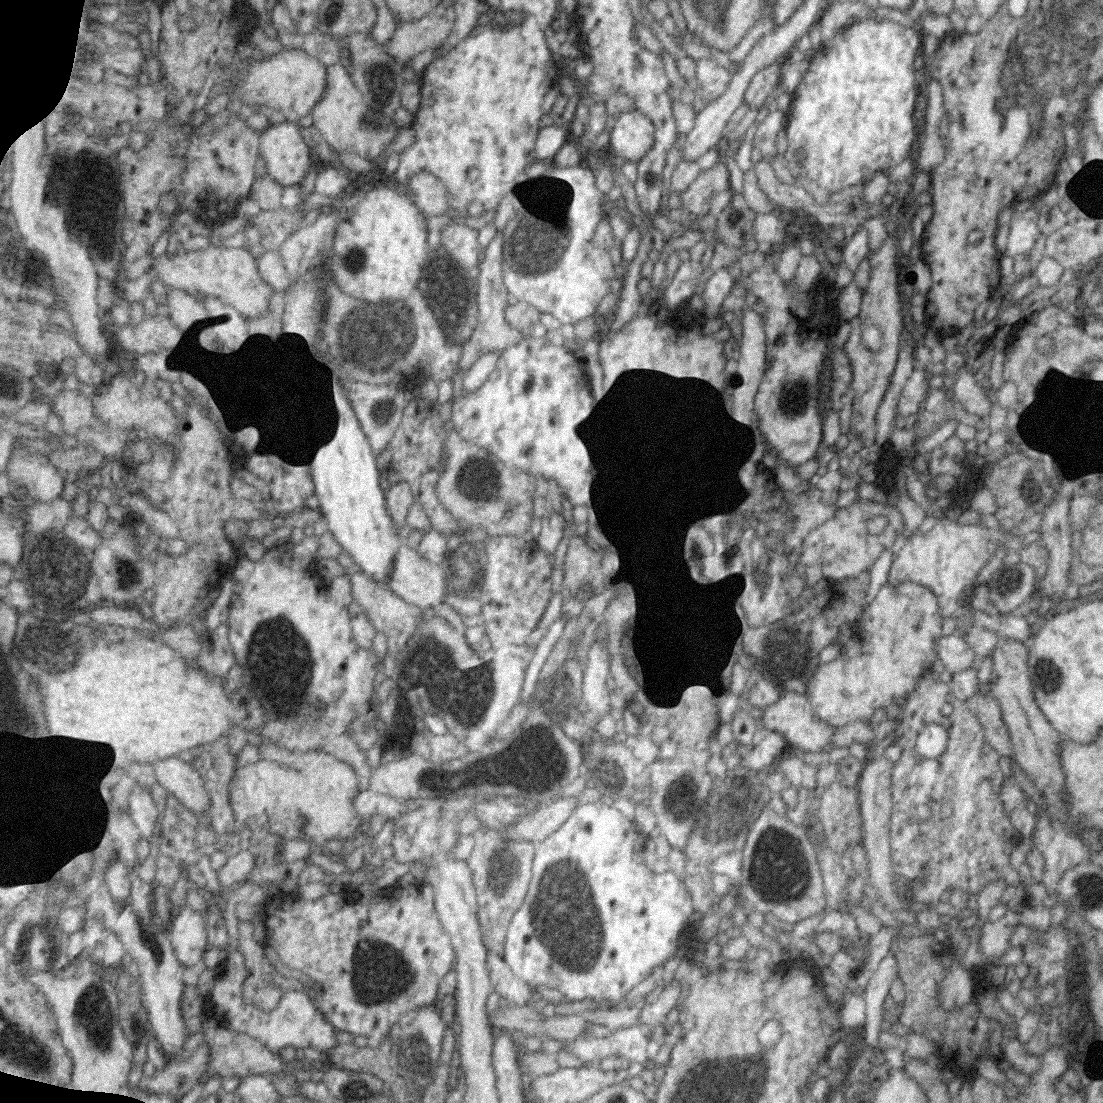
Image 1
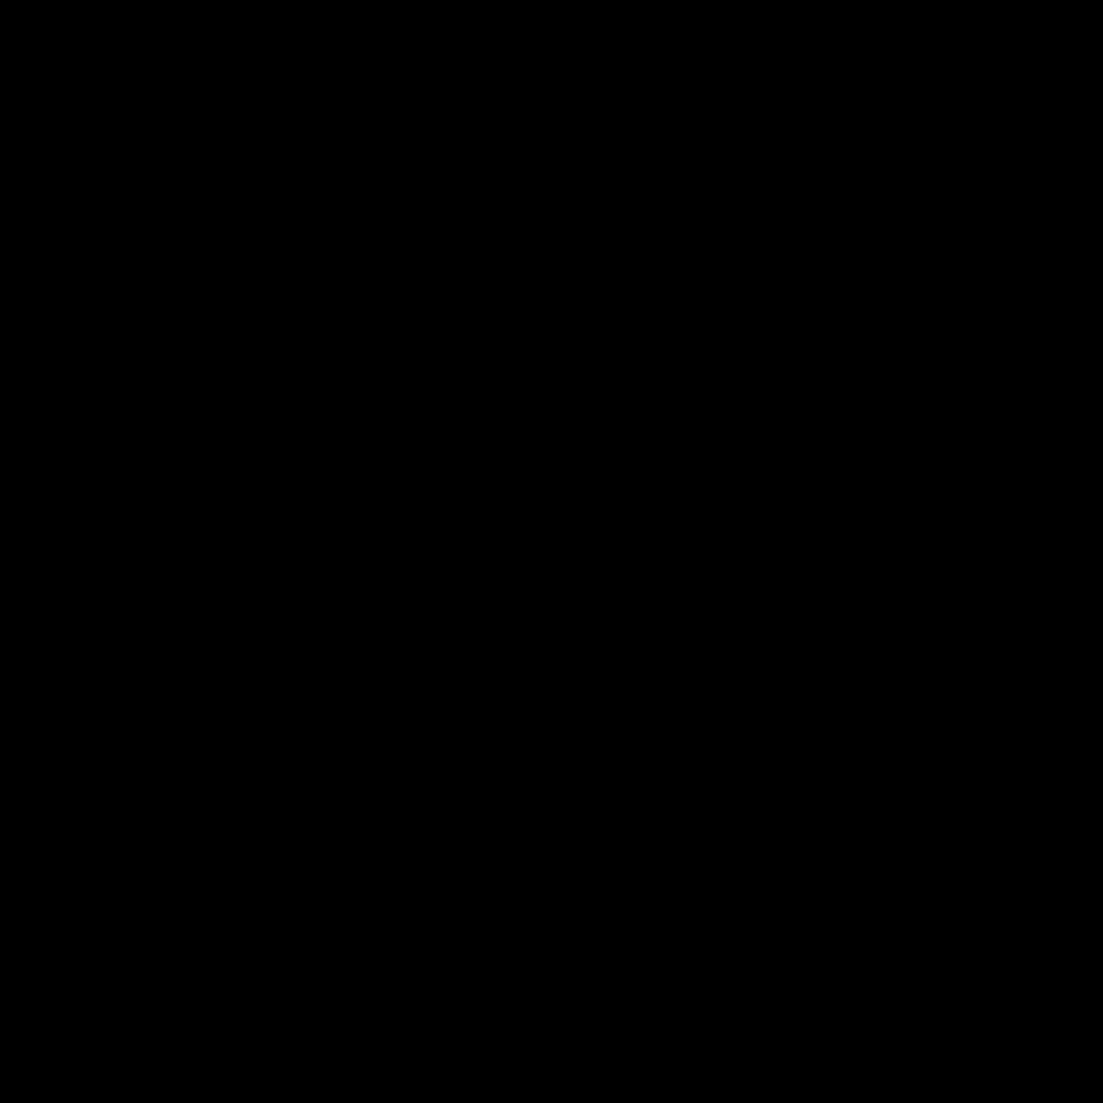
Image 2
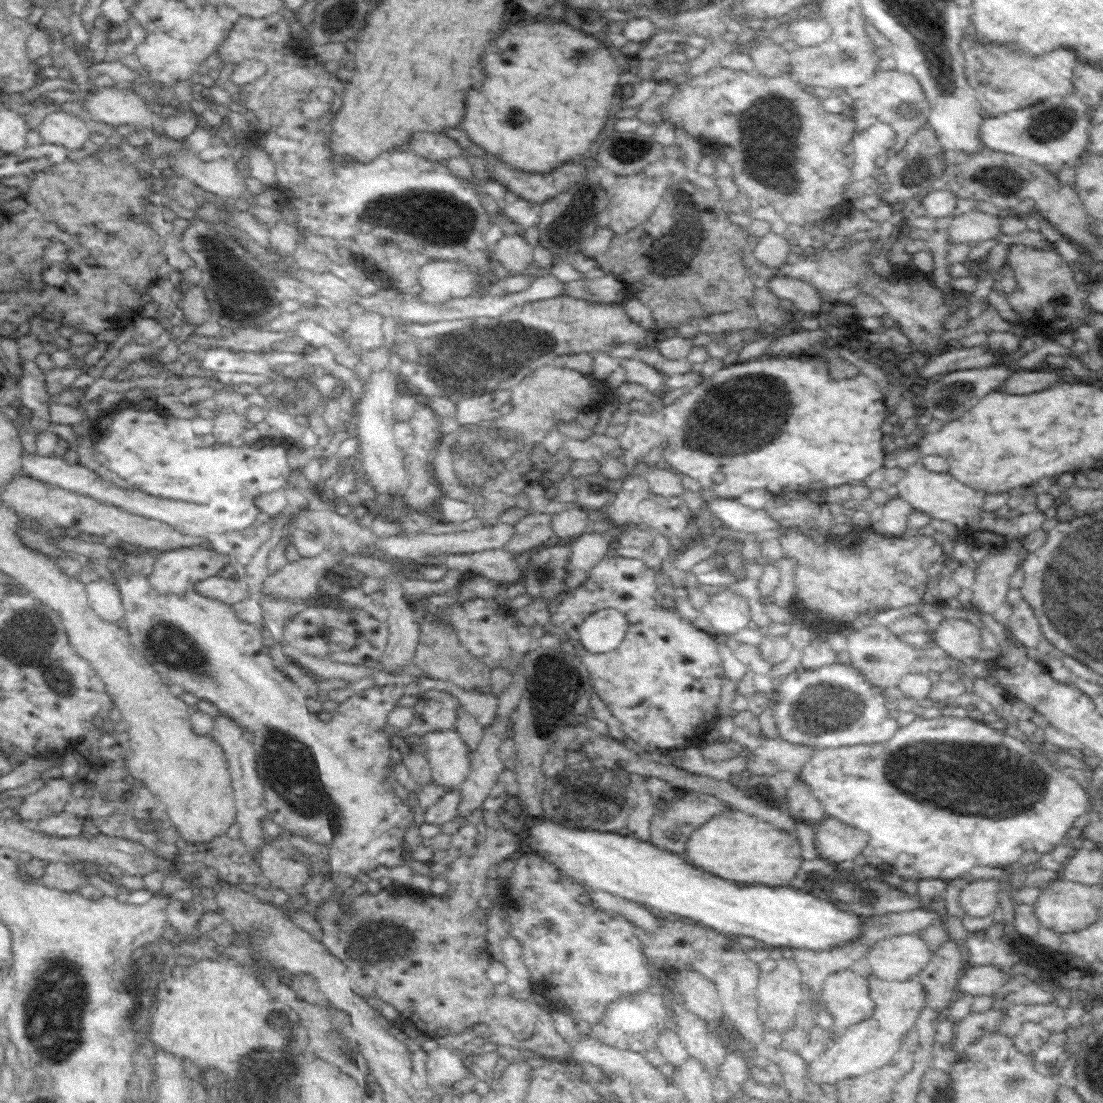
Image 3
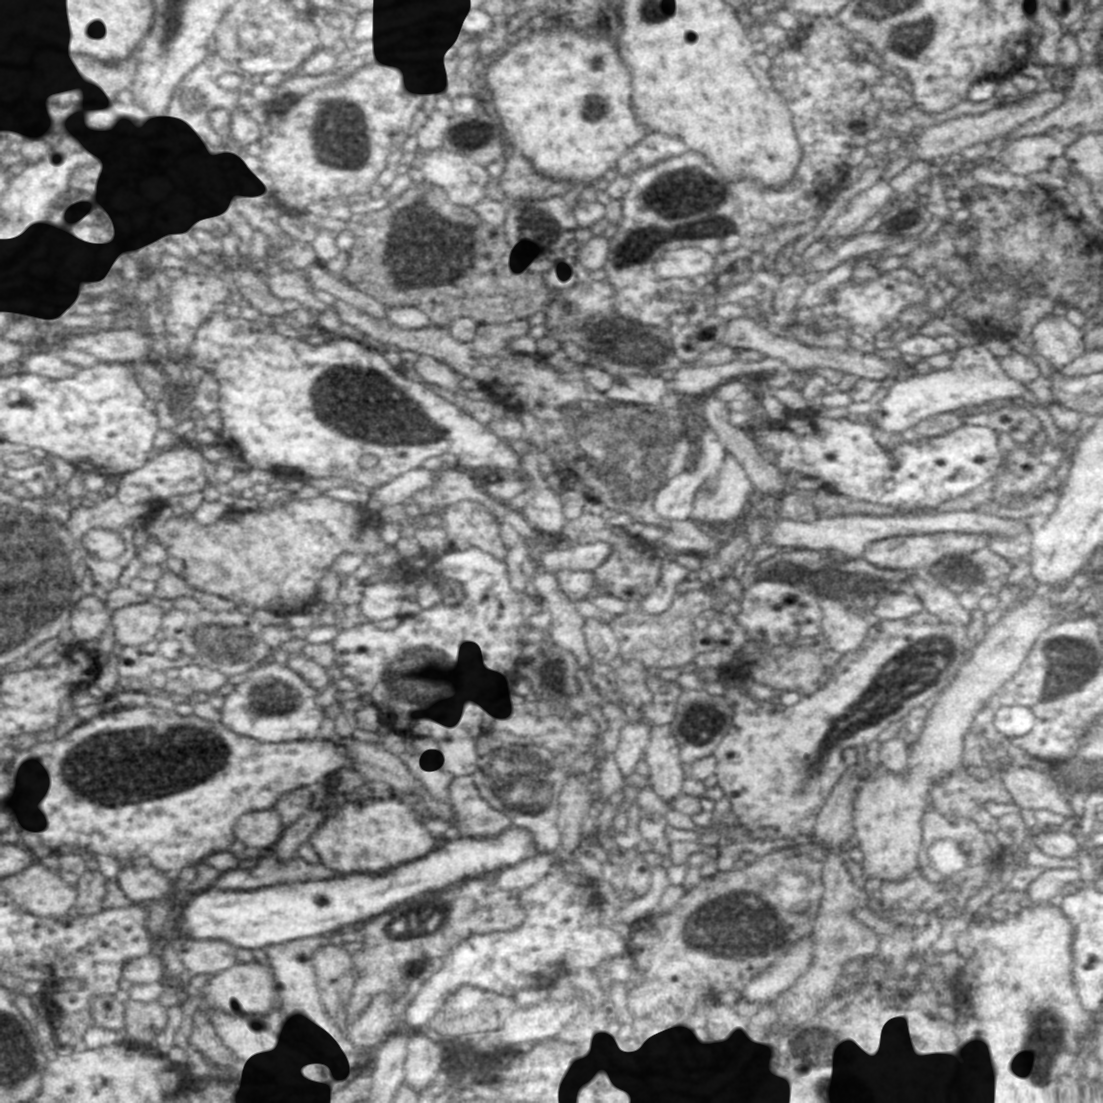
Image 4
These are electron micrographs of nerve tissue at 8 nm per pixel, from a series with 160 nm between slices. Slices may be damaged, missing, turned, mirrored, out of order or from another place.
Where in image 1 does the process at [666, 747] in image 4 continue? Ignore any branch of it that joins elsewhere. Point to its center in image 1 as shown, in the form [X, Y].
[413, 580]

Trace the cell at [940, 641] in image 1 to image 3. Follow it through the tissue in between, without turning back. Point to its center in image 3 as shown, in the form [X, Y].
[514, 254]

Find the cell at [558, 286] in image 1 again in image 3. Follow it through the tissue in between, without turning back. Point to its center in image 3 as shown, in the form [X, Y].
[832, 708]

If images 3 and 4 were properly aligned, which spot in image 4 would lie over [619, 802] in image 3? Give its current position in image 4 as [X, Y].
[487, 788]

